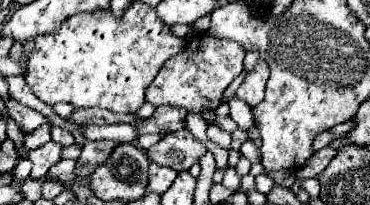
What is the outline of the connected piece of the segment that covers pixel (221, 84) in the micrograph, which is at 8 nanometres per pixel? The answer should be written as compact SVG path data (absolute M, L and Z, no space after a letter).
M207 33L191 35L191 39L187 39L187 51L183 51L183 55L175 55L175 59L167 59L165 67L147 89L147 101L153 107L173 105L183 107L187 113L201 115L207 123L207 137L213 143L219 143L223 149L231 149L231 135L213 125L205 113L213 113L221 105L227 85L243 71L243 57L245 51L239 47L239 43L231 43L229 39L211 39Z

